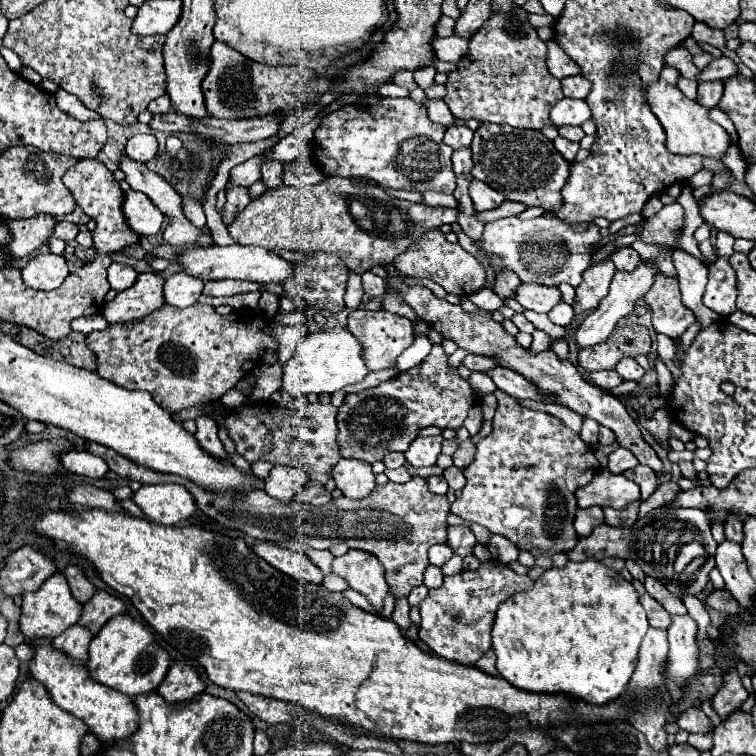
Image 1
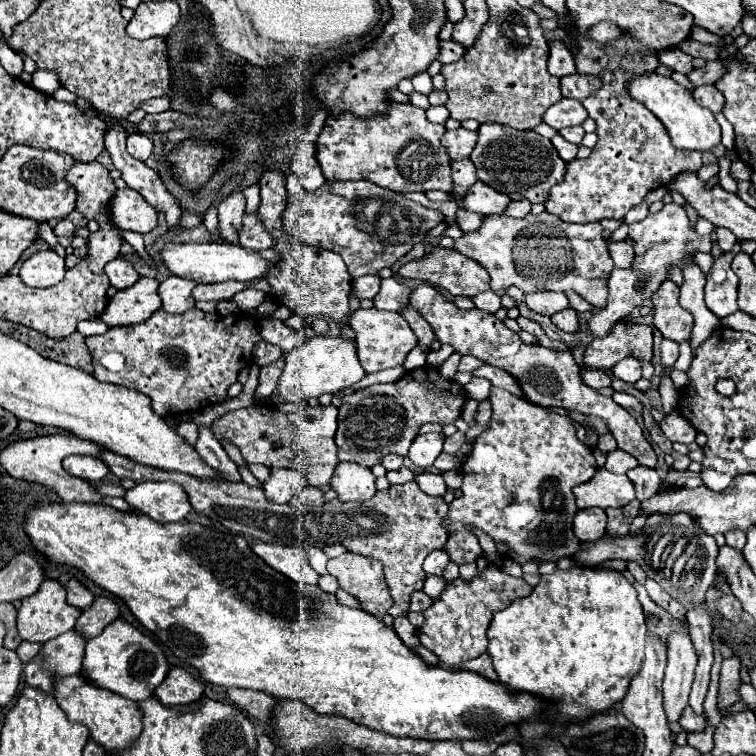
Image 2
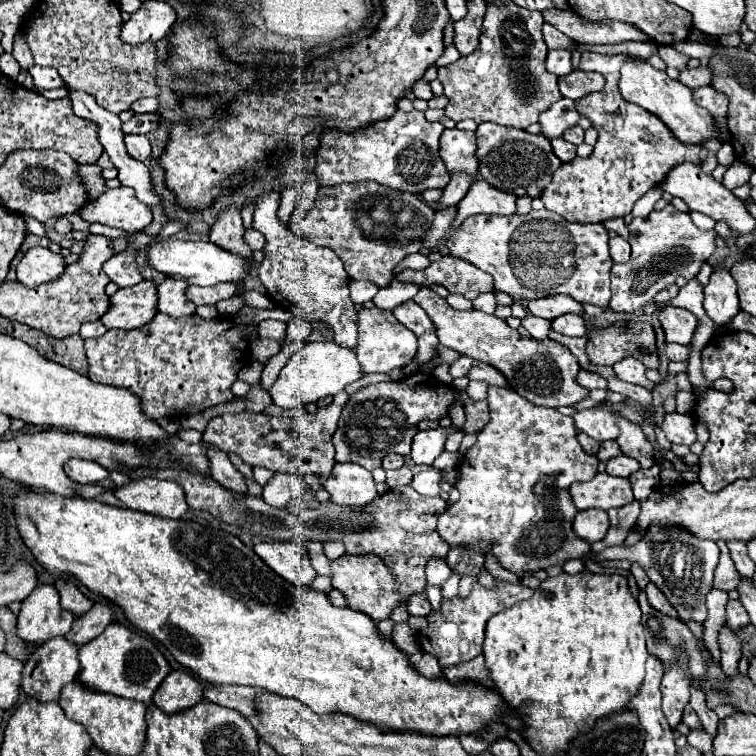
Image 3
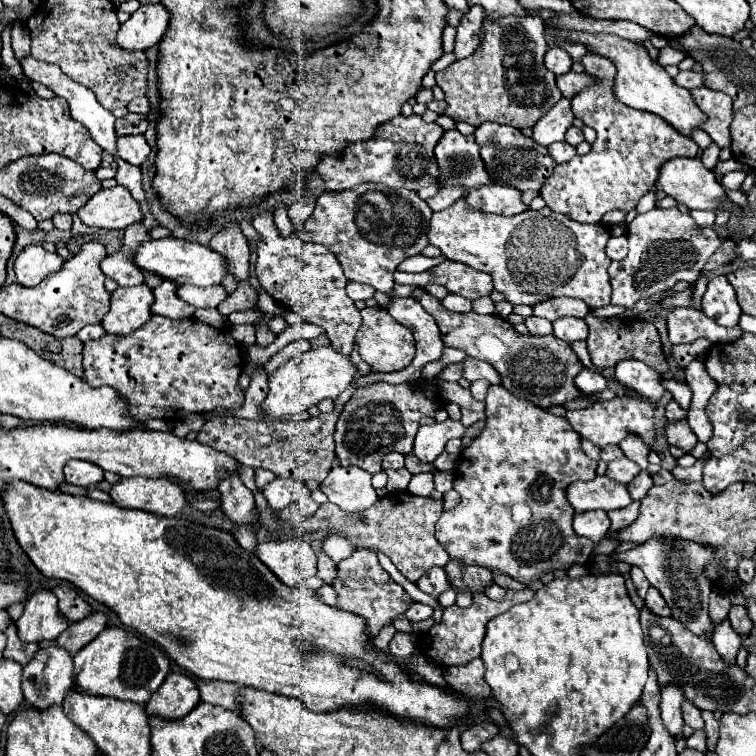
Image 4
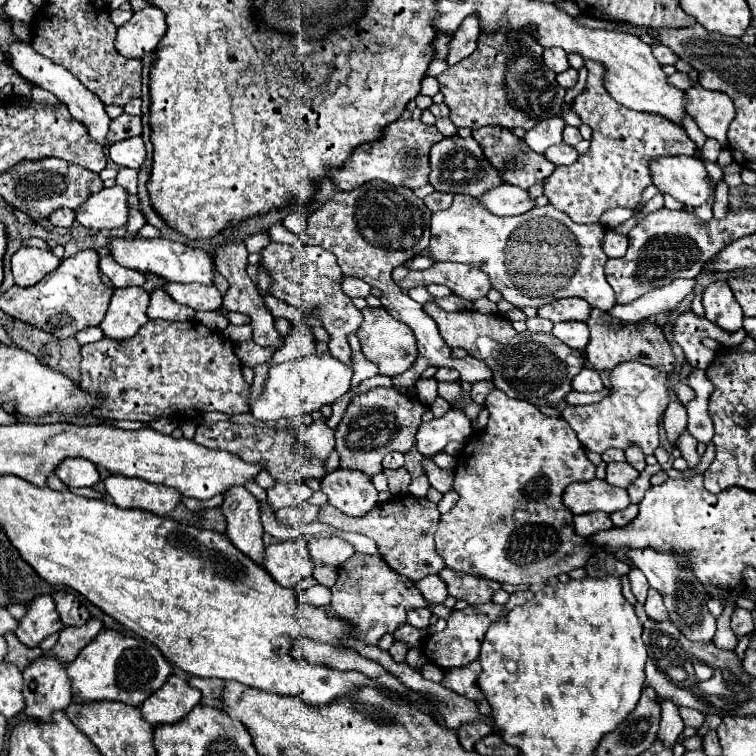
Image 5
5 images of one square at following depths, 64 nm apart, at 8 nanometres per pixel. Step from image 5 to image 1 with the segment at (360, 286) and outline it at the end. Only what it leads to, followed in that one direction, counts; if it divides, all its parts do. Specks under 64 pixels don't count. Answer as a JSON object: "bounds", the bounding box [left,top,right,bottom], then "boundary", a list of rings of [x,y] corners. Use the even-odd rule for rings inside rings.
{"bounds":[362,272,386,298],"boundary":[[[372,272],[362,274],[362,286],[364,286],[364,292],[368,292],[370,296],[382,298],[386,294],[386,280],[372,274]]]}

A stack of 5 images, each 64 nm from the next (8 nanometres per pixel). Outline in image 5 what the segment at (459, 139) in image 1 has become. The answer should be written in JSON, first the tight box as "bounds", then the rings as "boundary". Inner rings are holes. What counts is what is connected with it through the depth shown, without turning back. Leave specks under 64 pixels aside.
{"bounds":[430,134,502,196],"boundary":[[[458,134],[446,136],[440,142],[436,142],[430,150],[430,184],[440,192],[452,192],[452,194],[468,194],[468,196],[480,196],[482,192],[502,184],[502,178],[496,168],[488,164],[488,160],[482,154],[480,144],[470,138],[460,138]]]}

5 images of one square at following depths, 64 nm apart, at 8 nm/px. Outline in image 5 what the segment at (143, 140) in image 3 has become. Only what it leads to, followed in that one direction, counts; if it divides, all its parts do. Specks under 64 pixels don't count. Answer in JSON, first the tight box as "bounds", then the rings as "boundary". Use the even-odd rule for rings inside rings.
{"bounds":[108,136,146,168],"boundary":[[[134,136],[134,138],[114,142],[108,148],[108,152],[116,164],[128,166],[128,168],[140,168],[146,160],[146,146],[142,142],[142,136]]]}

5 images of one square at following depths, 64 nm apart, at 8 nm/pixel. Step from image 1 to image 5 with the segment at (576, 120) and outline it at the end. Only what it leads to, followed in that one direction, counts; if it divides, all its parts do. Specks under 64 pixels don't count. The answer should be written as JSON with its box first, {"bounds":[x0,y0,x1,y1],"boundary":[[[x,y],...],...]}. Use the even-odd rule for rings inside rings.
{"bounds":[524,114,566,154],"boundary":[[[562,114],[550,116],[548,120],[540,120],[540,124],[536,124],[536,128],[528,130],[526,136],[524,136],[524,142],[534,152],[542,152],[544,154],[548,146],[562,142],[562,130],[564,128],[566,128],[566,122],[564,122]]]}

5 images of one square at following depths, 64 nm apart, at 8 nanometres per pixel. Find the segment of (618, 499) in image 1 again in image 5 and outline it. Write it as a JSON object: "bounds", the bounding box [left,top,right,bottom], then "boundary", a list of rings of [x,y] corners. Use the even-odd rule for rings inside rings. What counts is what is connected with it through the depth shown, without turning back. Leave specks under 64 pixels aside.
{"bounds":[564,480,630,514],"boundary":[[[588,480],[570,484],[564,490],[564,504],[572,514],[586,514],[602,510],[606,514],[624,510],[630,504],[628,492],[624,488],[616,488],[606,480]]]}

